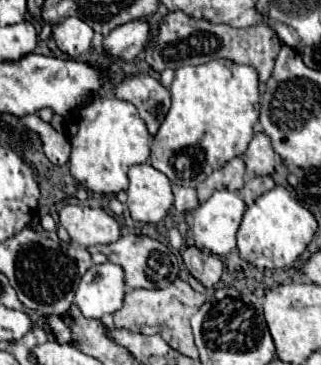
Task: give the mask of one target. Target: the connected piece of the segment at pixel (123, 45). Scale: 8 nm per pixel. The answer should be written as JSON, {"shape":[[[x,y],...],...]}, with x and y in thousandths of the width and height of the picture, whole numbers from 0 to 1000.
{"shape":[[[424,52],[386,63],[380,74],[361,74],[336,101],[324,101],[324,134],[355,156],[405,167],[449,134],[461,101],[467,101],[461,58]]]}

